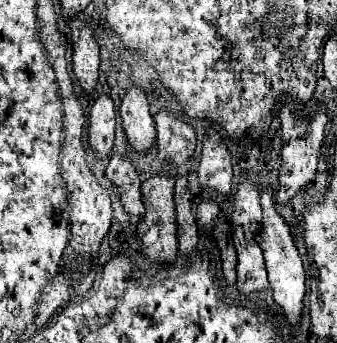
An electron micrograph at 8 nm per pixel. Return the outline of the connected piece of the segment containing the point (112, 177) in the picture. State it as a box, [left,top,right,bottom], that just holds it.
[106,154,146,218]

